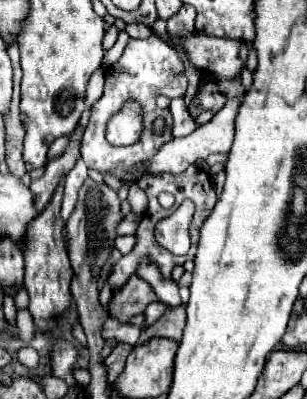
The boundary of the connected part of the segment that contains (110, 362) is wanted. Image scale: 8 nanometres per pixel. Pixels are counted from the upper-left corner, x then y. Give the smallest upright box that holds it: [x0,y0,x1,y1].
[105,343,131,383]

